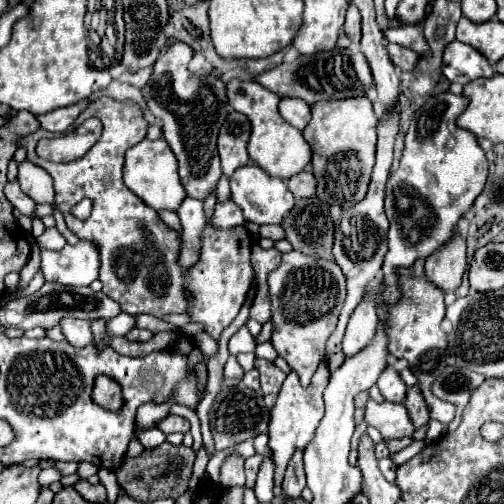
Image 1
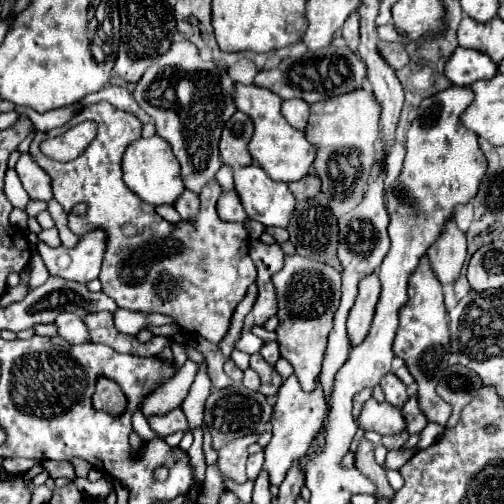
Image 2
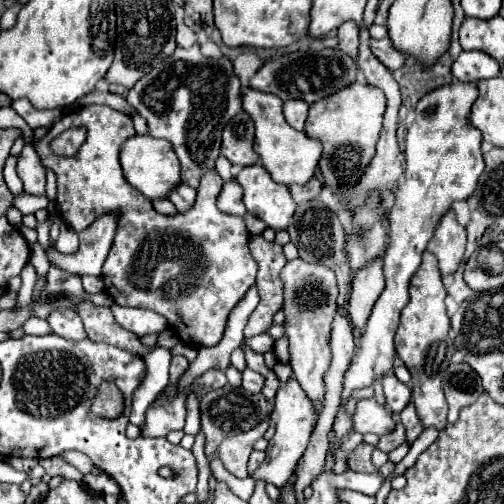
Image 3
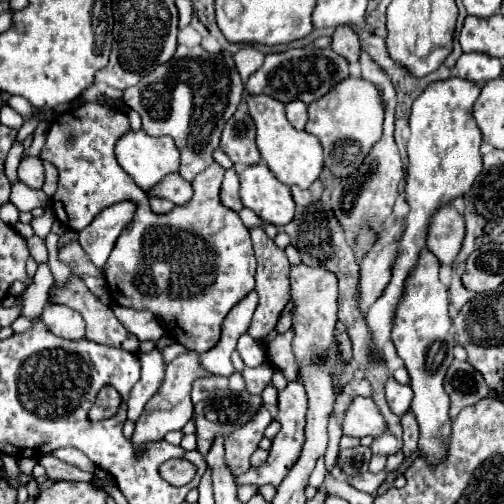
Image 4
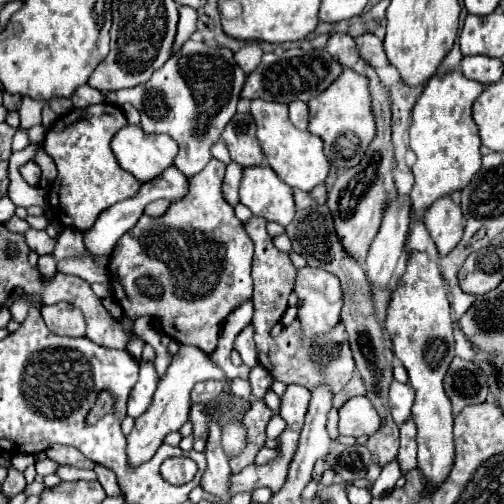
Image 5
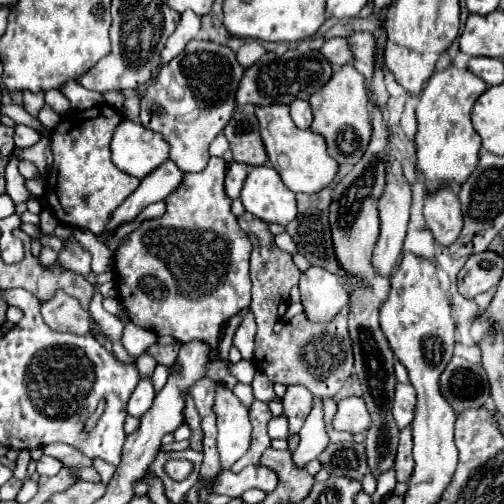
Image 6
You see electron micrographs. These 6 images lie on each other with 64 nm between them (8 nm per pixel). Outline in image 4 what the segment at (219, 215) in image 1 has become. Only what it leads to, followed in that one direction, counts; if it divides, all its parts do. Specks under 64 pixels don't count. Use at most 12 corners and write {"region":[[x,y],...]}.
{"region":[[228,170],[220,190],[220,202],[240,212],[240,184],[234,170]]}

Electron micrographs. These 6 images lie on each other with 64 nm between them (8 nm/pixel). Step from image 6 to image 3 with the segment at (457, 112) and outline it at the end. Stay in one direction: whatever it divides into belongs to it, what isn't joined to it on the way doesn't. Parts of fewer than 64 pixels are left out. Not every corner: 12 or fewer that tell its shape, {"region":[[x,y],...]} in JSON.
{"region":[[476,84],[416,104],[390,210],[382,290],[344,374],[344,404],[392,370],[408,284],[436,224],[484,172]]}

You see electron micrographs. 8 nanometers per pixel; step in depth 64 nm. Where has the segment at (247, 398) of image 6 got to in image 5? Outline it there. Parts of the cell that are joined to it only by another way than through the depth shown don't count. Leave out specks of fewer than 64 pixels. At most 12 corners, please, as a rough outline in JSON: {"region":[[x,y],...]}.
{"region":[[234,378],[230,392],[250,398],[248,380]]}

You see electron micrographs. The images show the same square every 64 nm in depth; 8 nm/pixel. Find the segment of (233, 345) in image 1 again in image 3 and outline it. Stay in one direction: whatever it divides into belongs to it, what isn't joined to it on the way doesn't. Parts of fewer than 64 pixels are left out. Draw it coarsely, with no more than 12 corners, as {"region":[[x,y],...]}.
{"region":[[268,334],[246,338],[244,344],[254,352],[266,352],[274,346]]}

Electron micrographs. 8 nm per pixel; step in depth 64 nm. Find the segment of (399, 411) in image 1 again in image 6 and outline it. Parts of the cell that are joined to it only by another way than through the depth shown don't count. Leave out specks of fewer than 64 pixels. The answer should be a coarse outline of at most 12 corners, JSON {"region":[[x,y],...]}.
{"region":[[364,398],[338,402],[334,428],[350,434],[368,430],[372,418]]}

